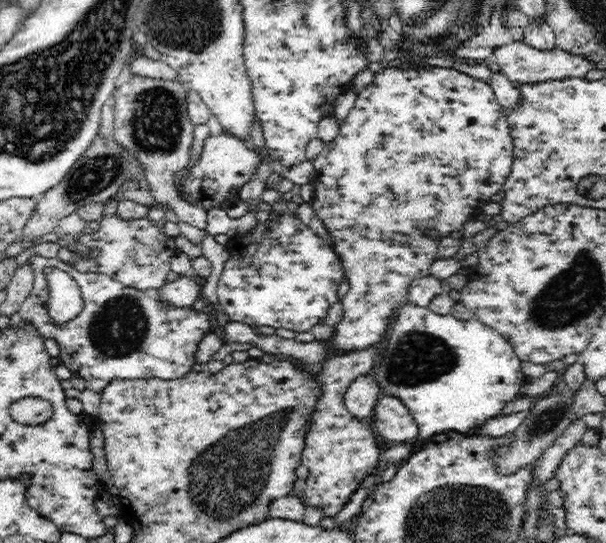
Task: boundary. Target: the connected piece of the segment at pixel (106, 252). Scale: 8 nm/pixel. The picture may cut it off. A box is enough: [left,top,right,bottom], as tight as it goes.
[71,214,181,293]

